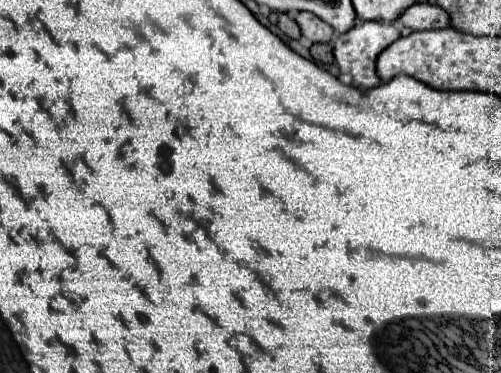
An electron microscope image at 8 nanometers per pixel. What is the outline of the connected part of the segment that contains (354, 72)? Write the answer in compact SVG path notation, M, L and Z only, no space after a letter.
M359 22L349 32L337 36L333 44L333 54L339 67L339 80L358 88L375 88L377 84L381 84L375 70L375 60L387 46L391 46L399 38L399 30L389 22Z

